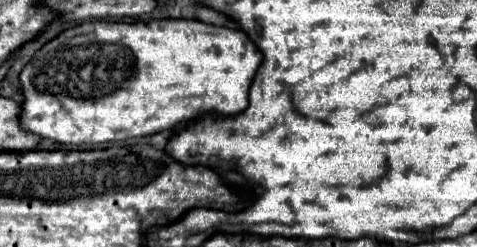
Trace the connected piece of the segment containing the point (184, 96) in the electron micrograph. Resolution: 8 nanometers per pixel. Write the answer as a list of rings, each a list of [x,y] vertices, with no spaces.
[[[168,18],[136,24],[110,20],[84,22],[46,42],[20,72],[20,90],[24,96],[20,126],[60,144],[96,146],[102,142],[150,136],[194,120],[210,110],[236,114],[248,106],[248,90],[260,62],[260,50],[238,28]]]

